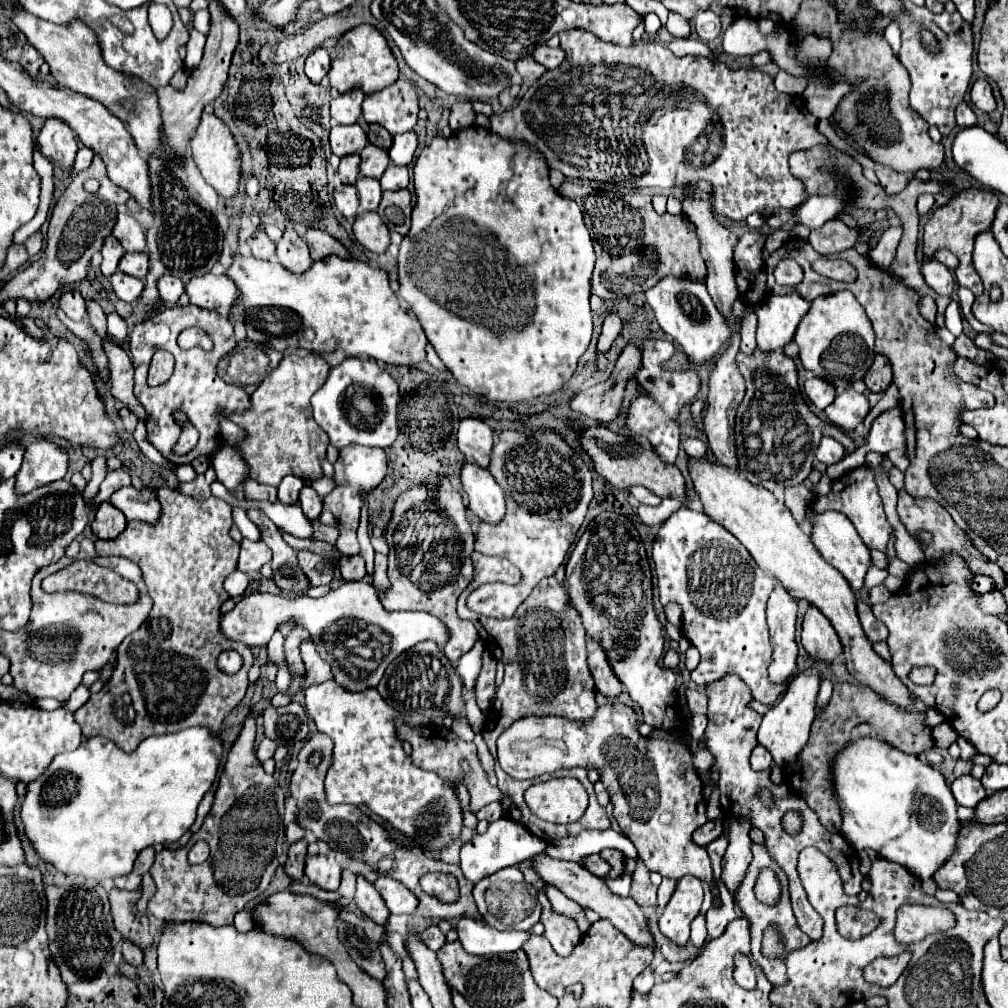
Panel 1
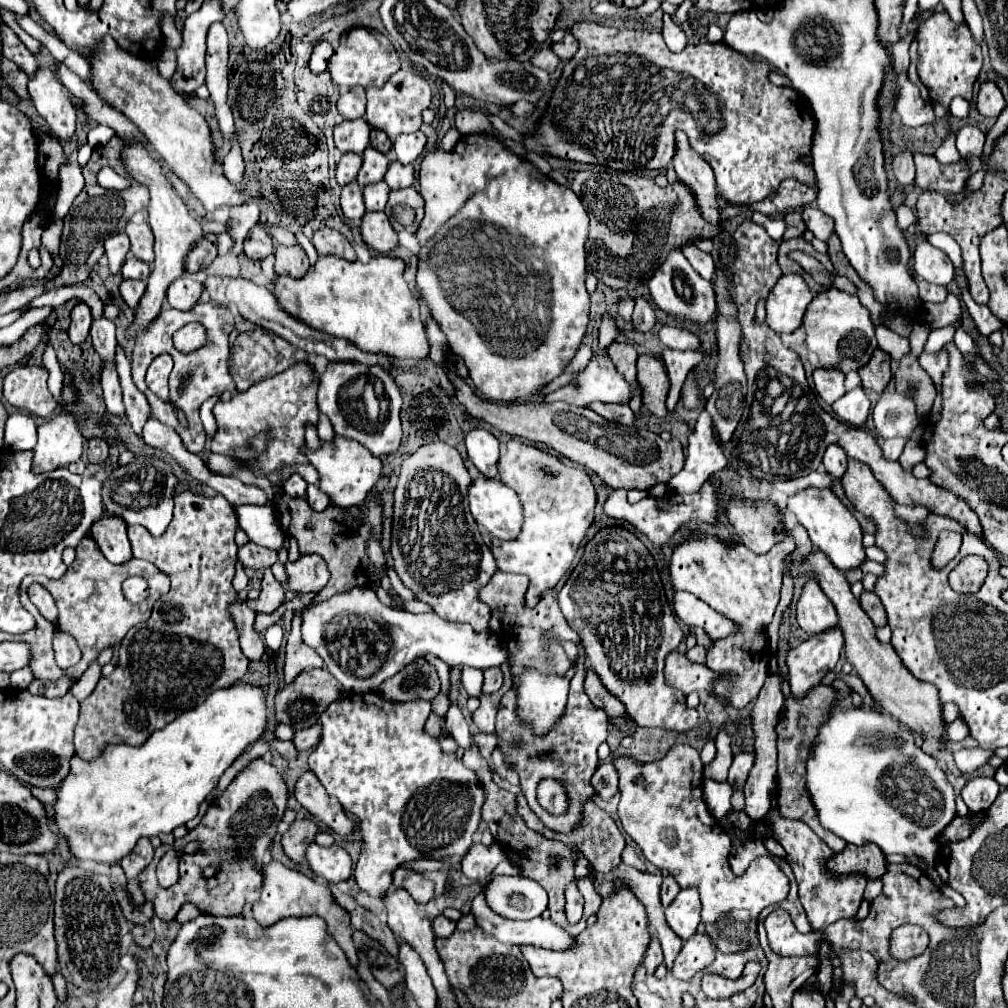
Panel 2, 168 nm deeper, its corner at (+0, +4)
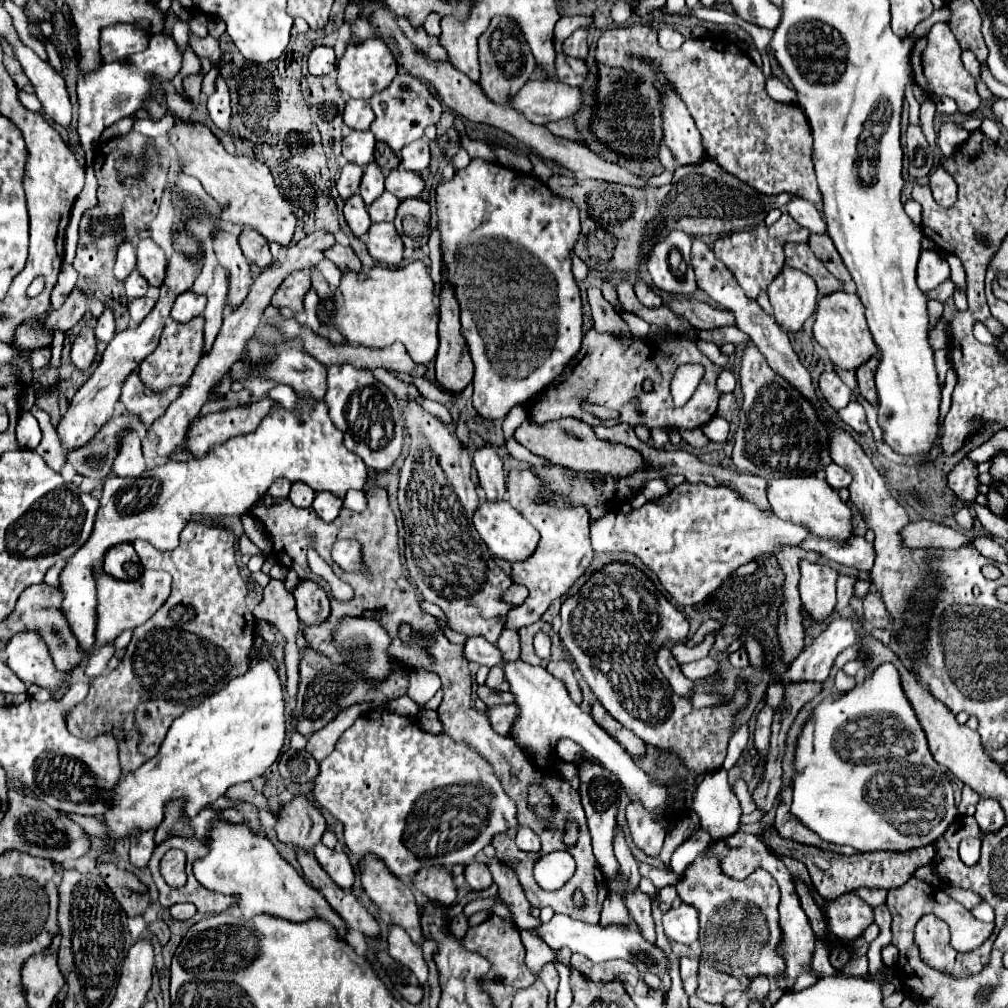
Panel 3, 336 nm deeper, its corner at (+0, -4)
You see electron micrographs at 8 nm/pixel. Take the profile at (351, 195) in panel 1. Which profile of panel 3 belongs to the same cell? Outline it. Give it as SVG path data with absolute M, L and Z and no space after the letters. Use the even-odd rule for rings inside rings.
M359 193L351 195L347 201L345 201L345 207L343 207L343 213L345 213L345 221L349 225L349 229L353 231L353 235L357 237L363 237L371 225L371 219L369 219L369 213L367 213L367 207L361 199Z

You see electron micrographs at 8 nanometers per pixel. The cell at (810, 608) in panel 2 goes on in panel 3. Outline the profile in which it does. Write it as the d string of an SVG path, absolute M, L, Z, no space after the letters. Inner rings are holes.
M801 563L799 593L803 611L813 623L823 623L835 613L835 581L837 571L827 565Z

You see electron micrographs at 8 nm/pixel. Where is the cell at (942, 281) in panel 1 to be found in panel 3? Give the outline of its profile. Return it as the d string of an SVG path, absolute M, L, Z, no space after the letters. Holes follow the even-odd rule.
M921 251L917 265L917 285L923 293L939 287L951 277L947 259L937 251Z

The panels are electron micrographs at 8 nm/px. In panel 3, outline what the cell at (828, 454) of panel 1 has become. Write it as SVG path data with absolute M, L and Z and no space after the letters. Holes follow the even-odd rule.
M835 463L827 465L827 467L825 467L825 473L827 473L827 483L829 483L833 489L849 487L849 483L851 483L851 475L849 475L843 467L839 467L839 465L835 465Z

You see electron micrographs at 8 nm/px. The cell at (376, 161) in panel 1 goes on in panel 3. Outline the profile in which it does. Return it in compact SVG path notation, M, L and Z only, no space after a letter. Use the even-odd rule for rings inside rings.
M369 163L365 167L365 173L363 173L363 179L361 179L361 185L359 185L359 193L365 201L365 205L373 203L385 191L383 181L385 181L385 175L383 175L381 167L377 163Z

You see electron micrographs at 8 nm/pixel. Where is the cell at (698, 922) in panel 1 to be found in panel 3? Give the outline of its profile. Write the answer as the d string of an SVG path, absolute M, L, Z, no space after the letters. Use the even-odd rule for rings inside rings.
M699 965L699 985L697 985L697 991L695 995L701 997L703 1001L707 1003L721 1003L721 997L725 991L731 991L731 989L745 989L741 979L737 977L731 977L727 973L721 973L713 967L707 967L707 965Z

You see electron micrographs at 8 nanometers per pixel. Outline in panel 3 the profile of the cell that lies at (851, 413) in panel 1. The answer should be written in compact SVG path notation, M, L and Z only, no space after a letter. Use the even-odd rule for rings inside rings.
M851 399L849 405L839 411L839 417L841 417L843 423L847 423L847 425L849 425L853 431L857 431L857 433L869 431L867 417L865 417L865 409L863 409L863 405L861 405L859 401L855 401L855 399Z

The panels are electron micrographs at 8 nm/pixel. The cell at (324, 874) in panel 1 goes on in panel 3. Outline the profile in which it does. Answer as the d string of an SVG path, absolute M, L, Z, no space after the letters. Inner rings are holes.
M319 843L315 849L315 859L319 865L325 869L325 873L341 887L341 889L351 889L355 881L353 865L345 853L337 853L335 849L327 849L323 843Z

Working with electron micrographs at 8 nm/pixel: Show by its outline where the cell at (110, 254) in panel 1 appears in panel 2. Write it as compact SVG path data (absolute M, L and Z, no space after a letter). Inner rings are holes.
M125 233L107 237L105 239L105 253L109 257L109 269L111 269L111 273L119 273L121 265L127 259L127 253L129 253L129 237Z

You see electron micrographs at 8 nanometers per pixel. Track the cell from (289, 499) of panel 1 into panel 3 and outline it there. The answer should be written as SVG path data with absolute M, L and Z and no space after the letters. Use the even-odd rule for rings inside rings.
M293 483L293 485L291 485L289 499L291 499L293 505L297 505L297 507L311 507L311 503L313 503L313 499L315 499L315 493L313 493L313 489L309 489L305 483Z

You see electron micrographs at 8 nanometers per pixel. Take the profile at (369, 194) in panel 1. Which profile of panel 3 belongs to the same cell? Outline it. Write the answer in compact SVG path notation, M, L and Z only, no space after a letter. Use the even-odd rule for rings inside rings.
M385 191L381 197L377 197L377 201L369 205L371 221L393 221L397 205L399 205L399 199Z

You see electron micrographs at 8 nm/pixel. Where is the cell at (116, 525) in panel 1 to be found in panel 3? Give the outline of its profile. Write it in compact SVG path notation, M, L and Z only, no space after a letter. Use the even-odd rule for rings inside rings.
M131 543L113 545L105 553L103 569L105 569L105 573L109 573L117 579L123 579L123 581L133 581L143 575L143 565Z

